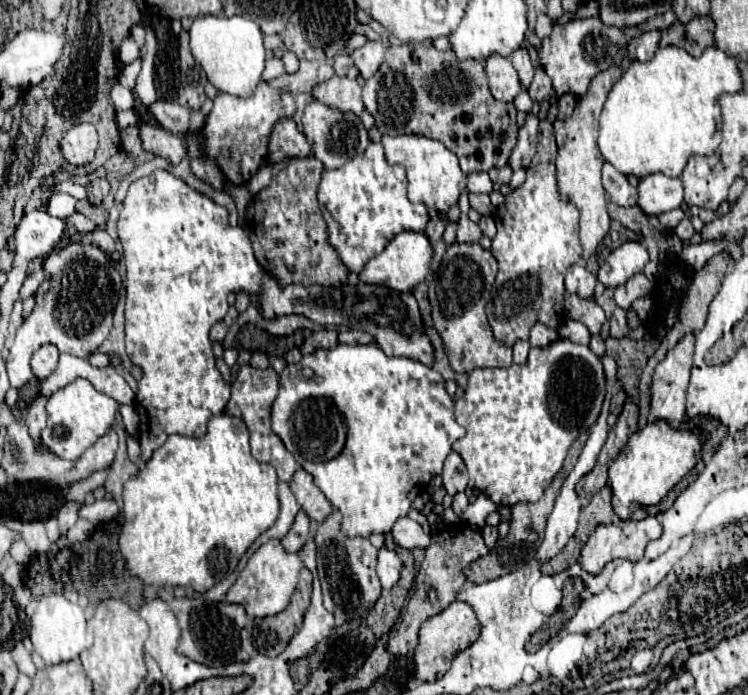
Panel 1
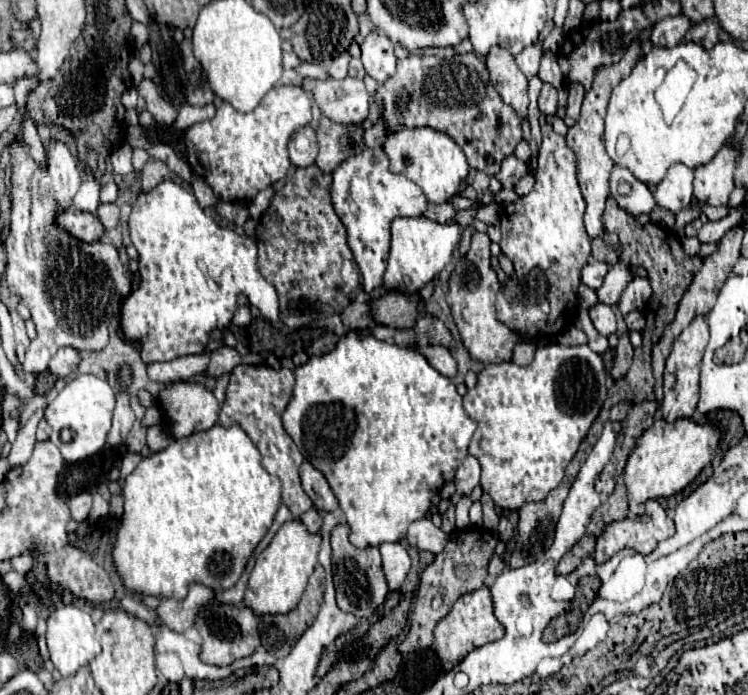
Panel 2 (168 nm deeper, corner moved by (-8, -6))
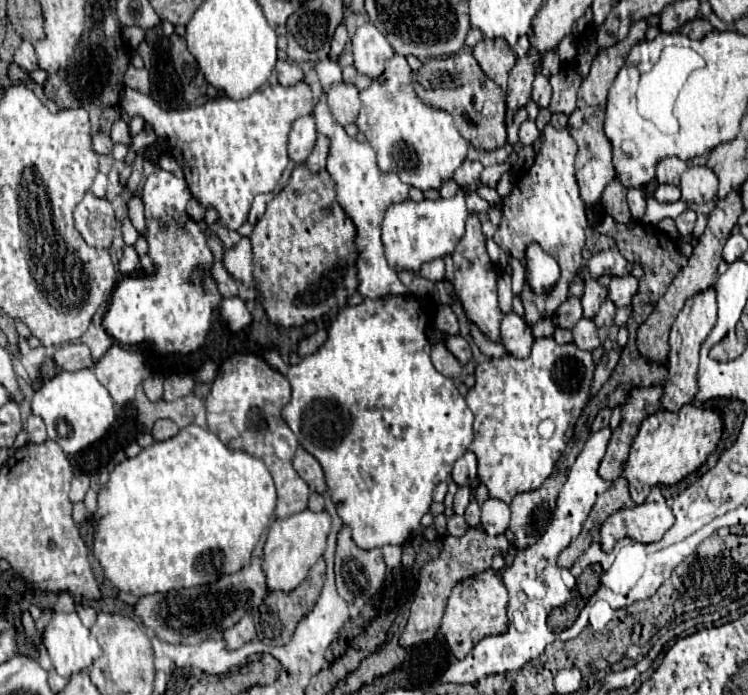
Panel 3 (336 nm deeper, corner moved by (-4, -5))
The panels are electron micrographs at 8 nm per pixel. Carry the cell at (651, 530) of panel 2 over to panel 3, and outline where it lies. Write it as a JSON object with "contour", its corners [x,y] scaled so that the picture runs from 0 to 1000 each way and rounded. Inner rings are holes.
{"contour":[[[876,701],[862,724],[846,732],[830,732],[803,755],[803,790],[817,796],[820,784],[833,773],[844,773],[862,784],[878,781],[900,753],[902,744],[892,729],[881,701]]]}

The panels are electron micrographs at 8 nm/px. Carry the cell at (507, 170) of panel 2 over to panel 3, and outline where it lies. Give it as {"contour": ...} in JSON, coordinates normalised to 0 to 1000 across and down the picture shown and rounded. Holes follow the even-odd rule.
{"contour":[[[675,232],[675,235],[664,235],[664,237],[656,237],[656,240],[648,240],[640,260],[646,266],[654,266],[654,269],[664,269],[667,258],[672,255],[672,249],[678,249],[683,243],[683,235]]]}

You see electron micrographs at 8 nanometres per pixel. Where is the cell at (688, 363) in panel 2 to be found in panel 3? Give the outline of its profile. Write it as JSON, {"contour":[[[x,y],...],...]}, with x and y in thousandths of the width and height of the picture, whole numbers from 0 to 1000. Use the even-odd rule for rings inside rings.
{"contour":[[[945,416],[940,422],[932,422],[929,427],[924,427],[916,442],[910,445],[910,450],[905,453],[905,462],[900,465],[897,473],[897,485],[894,485],[894,514],[892,514],[892,548],[886,557],[886,571],[884,571],[884,583],[892,591],[905,594],[913,583],[924,580],[929,565],[932,565],[932,522],[934,522],[934,502],[937,494],[943,491],[943,485],[948,482],[948,476],[953,473],[959,462],[959,436],[956,436],[956,416]]]}

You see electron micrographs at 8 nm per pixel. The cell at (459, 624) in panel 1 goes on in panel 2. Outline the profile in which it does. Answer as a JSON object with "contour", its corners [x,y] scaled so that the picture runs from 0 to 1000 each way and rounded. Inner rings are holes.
{"contour":[[[643,843],[643,846],[632,849],[632,852],[624,852],[619,858],[614,858],[611,866],[606,869],[603,881],[582,904],[584,941],[587,941],[587,950],[590,950],[595,964],[606,964],[638,929],[662,924],[662,921],[667,921],[672,915],[675,915],[675,904],[662,889],[659,860],[656,860],[656,852],[654,852],[651,843]]]}

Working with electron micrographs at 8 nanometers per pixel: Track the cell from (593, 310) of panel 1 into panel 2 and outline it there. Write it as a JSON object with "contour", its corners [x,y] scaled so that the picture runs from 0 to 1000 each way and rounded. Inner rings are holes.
{"contour":[[[795,437],[790,446],[787,446],[787,455],[798,472],[801,481],[806,483],[814,483],[822,478],[822,449],[817,446],[817,440],[811,437]]]}

